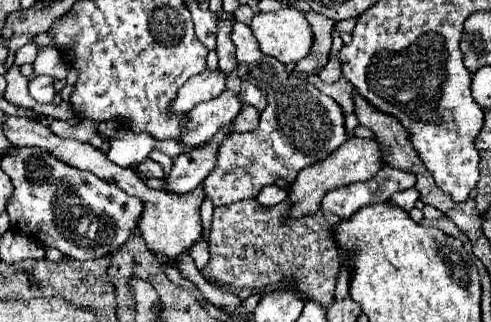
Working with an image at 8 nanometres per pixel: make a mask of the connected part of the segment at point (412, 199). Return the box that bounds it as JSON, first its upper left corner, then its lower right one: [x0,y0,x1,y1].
[390,187,420,211]

